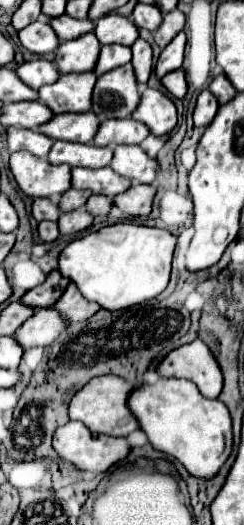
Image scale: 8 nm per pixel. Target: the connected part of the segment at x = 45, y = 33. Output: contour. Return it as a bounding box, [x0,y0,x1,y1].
[19,17,61,55]

